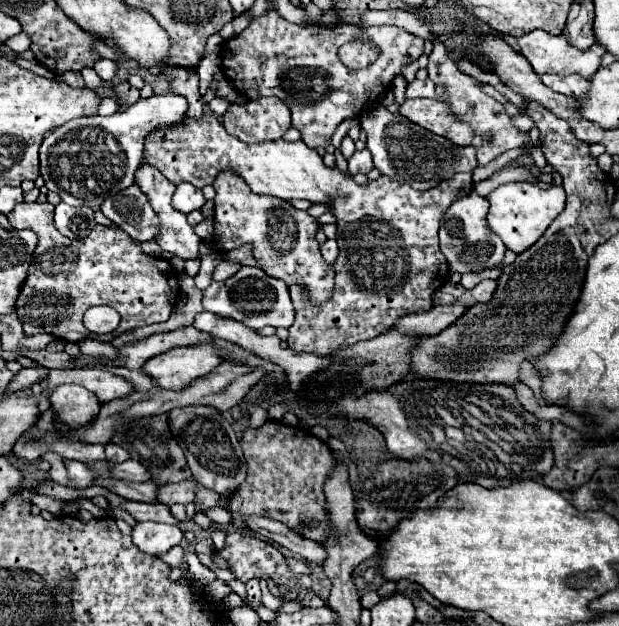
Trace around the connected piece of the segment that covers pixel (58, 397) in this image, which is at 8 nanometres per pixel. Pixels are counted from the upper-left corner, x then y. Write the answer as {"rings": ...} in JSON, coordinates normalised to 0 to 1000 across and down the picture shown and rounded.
{"rings":[[[95,615],[82,628],[82,650],[92,669],[115,685],[121,679],[141,679],[160,660],[160,641],[153,628],[144,628],[131,615]]]}

